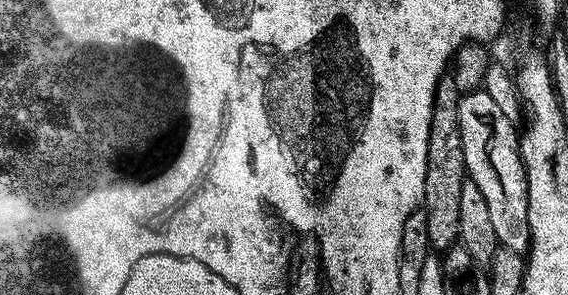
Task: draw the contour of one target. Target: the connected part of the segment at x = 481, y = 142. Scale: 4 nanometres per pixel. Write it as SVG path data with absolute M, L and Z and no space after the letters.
M473 90L471 94L462 95L460 100L460 140L464 144L464 164L469 181L475 182L484 200L488 200L488 213L499 246L529 251L528 180L522 162L519 127L504 116L486 90Z

